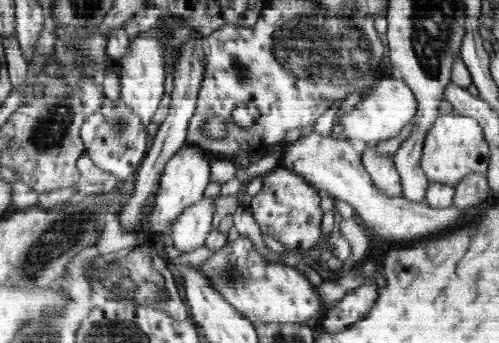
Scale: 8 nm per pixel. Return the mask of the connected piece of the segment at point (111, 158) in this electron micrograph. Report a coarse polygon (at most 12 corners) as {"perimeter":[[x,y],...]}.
{"perimeter":[[123,98],[81,130],[87,154],[123,184],[149,150],[147,126]]}

